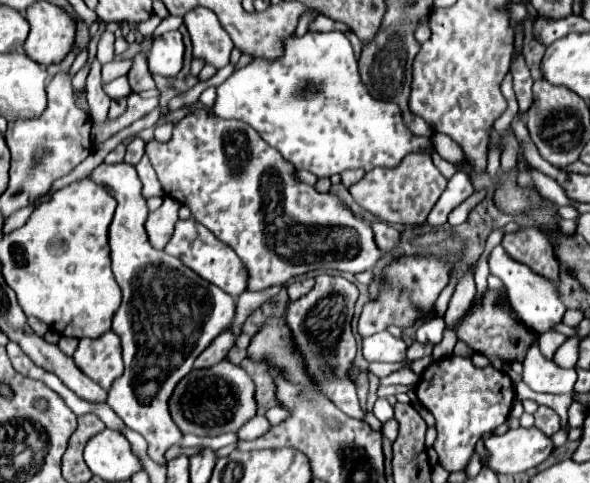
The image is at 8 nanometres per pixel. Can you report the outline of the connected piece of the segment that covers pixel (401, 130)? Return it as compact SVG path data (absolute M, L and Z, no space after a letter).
M306 32L302 38L290 36L286 40L286 58L282 58L282 62L256 58L246 68L234 70L234 74L216 88L216 94L218 96L212 106L214 114L250 124L298 170L310 170L318 178L358 168L366 172L374 168L396 168L406 154L434 152L428 136L416 136L404 126L398 104L376 100L368 94L358 74L352 44L344 32Z

